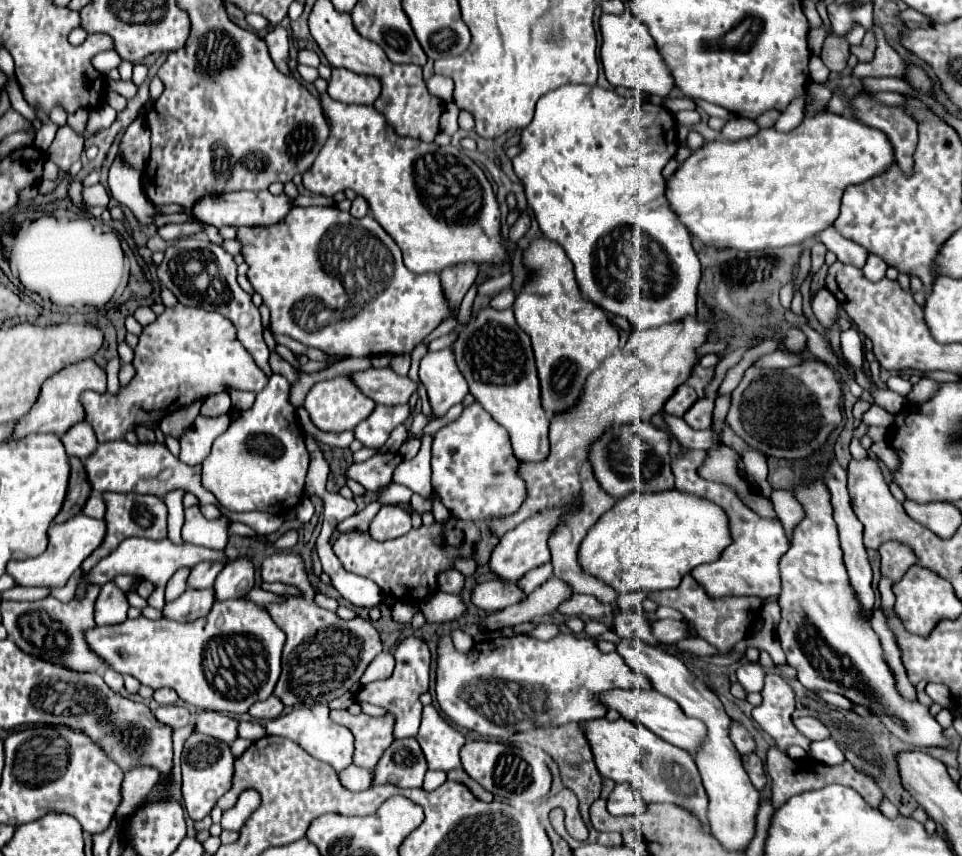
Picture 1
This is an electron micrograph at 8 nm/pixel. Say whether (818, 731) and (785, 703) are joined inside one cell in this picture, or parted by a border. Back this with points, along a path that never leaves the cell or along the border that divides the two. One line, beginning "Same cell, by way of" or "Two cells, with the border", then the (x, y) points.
Two cells, with the border (793, 719), (795, 727), (805, 737), (808, 737), (812, 742)

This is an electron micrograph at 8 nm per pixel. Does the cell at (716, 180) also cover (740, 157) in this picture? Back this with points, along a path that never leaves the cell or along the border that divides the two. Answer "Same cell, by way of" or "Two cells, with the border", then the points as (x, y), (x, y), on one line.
Same cell, by way of (726, 171)

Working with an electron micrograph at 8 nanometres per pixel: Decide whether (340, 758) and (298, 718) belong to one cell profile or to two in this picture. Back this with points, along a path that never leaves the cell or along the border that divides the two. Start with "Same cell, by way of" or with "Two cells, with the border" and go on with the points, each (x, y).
Same cell, by way of (320, 738)

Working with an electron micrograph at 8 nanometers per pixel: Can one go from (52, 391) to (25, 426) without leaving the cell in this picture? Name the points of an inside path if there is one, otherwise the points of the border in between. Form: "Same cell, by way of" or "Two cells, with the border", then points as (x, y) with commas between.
Same cell, by way of (44, 411)

